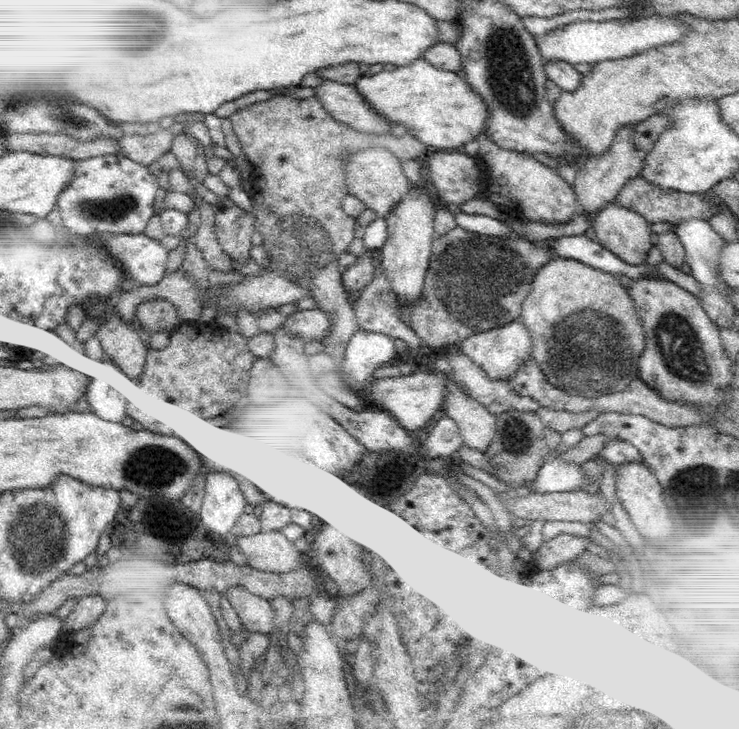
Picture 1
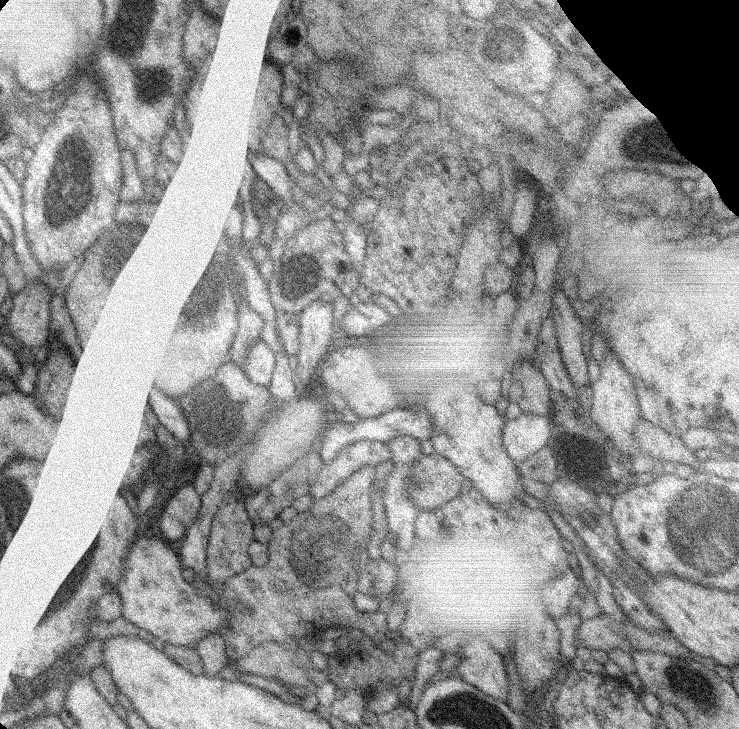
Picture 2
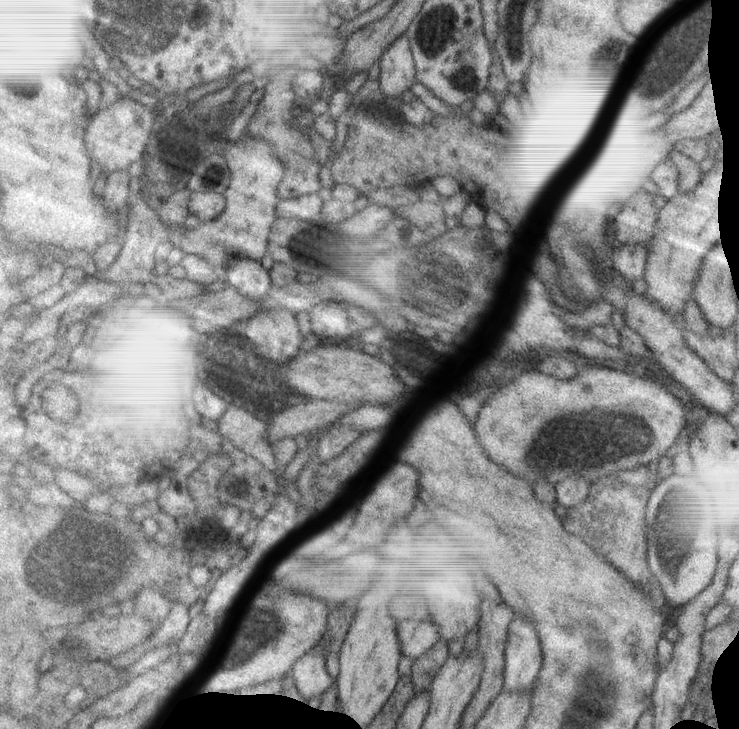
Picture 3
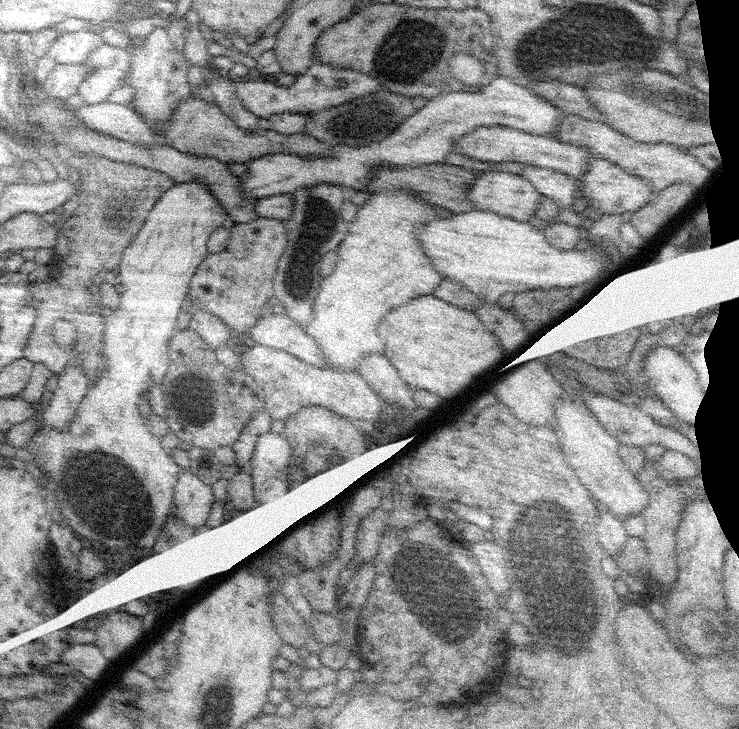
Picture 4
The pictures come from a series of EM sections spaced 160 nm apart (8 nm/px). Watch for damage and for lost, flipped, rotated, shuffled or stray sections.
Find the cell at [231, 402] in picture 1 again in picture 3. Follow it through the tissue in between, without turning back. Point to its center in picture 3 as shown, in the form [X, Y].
[273, 120]

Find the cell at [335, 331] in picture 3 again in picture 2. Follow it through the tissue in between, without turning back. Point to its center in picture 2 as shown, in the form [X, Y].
[348, 460]

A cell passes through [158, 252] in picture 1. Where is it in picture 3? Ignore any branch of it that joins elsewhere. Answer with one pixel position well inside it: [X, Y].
[397, 71]

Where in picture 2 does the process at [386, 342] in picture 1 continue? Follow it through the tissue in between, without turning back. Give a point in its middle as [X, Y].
[399, 422]

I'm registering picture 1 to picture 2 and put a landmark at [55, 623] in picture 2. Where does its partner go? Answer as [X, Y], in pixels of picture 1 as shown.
[464, 12]

